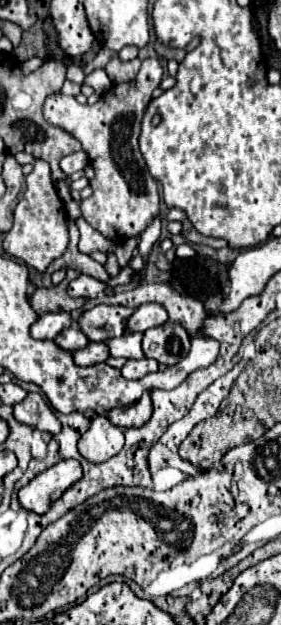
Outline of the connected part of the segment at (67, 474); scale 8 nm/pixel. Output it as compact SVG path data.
M75 459L59 461L57 465L45 469L37 477L33 477L19 491L19 501L27 511L43 515L49 511L53 497L59 499L81 477L83 477L83 471L81 471L79 461L75 461Z

